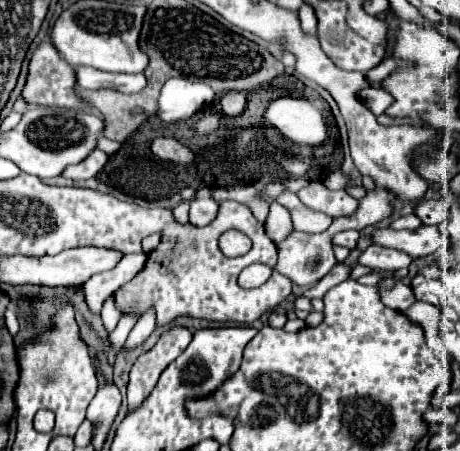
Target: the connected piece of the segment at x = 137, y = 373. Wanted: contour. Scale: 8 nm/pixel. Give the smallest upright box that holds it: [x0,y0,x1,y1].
[128,328,192,408]

